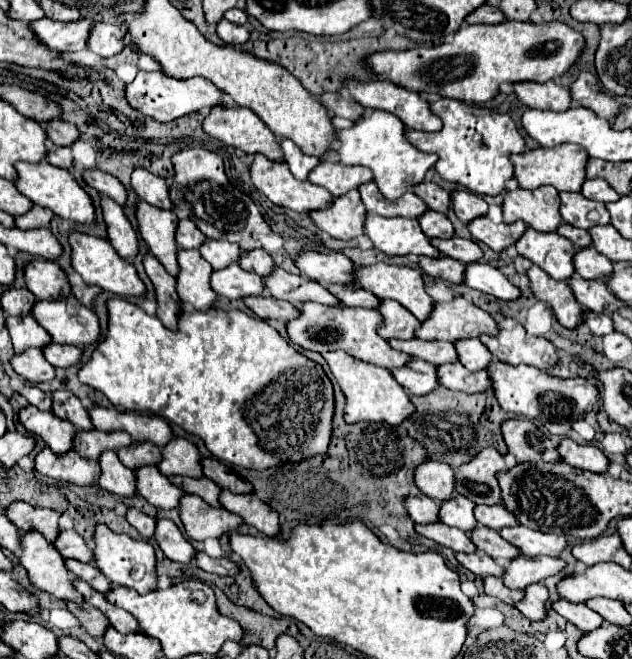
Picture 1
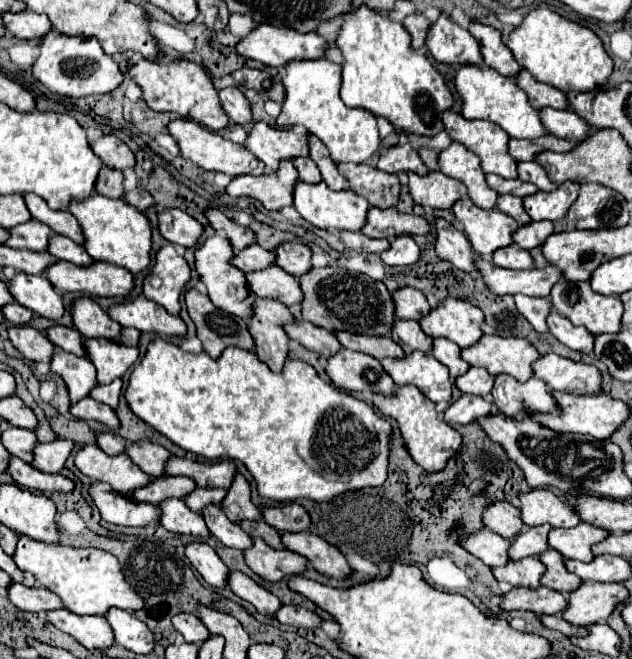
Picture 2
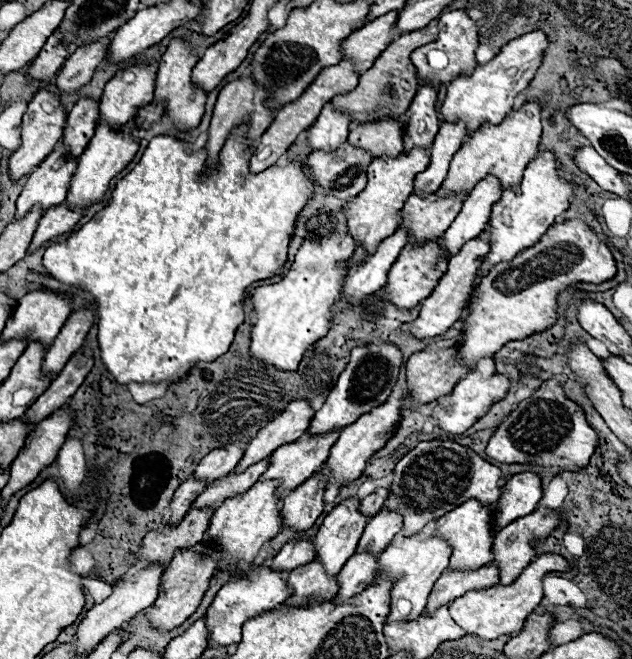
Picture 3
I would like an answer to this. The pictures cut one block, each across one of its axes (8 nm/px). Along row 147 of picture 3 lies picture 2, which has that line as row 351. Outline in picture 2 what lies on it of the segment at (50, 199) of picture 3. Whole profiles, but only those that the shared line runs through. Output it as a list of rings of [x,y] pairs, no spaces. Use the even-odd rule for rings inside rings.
[[[56,350],[54,354],[56,356],[52,358],[50,368],[54,374],[60,374],[64,378],[70,392],[70,400],[78,402],[90,396],[90,390],[94,390],[96,386],[94,364],[88,358],[80,358],[64,350]]]

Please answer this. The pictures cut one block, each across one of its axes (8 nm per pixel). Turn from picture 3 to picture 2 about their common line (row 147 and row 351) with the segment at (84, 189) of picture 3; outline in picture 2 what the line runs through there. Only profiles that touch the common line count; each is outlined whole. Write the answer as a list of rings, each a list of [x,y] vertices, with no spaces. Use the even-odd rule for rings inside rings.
[[[88,338],[84,344],[88,358],[98,370],[98,384],[110,384],[114,378],[122,378],[122,374],[138,360],[138,348],[130,348],[120,342]]]

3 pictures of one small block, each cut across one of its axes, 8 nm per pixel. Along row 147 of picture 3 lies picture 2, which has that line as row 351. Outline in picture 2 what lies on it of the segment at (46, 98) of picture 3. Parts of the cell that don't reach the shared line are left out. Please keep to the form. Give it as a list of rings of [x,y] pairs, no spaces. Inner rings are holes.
[[[10,326],[8,328],[10,342],[16,346],[16,350],[22,352],[22,356],[30,362],[50,362],[54,356],[52,342],[38,330],[30,326]]]

